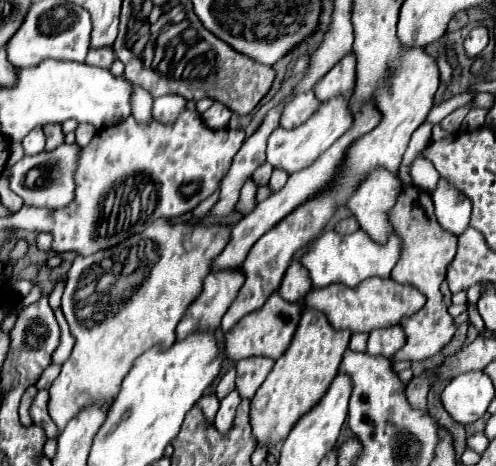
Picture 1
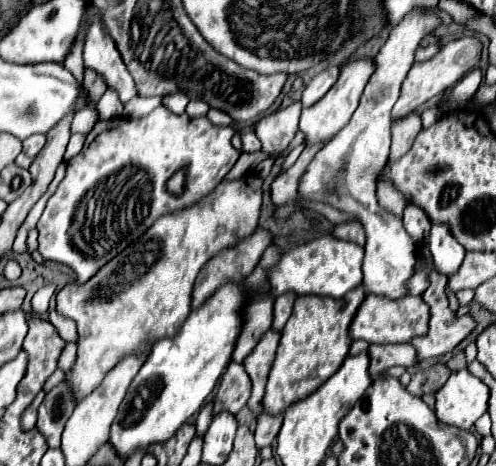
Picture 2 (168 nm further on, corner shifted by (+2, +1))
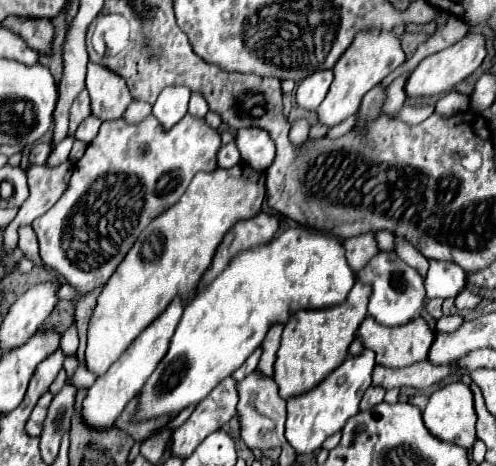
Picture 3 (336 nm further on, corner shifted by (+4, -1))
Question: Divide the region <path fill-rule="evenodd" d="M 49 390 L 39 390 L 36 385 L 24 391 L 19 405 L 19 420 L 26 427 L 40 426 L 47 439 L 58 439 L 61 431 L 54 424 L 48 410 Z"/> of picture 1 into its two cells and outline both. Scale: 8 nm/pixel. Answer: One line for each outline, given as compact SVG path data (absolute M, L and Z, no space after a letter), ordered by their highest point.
M36 385L31 386L30 388L26 389L26 391L24 391L23 397L21 398L19 405L19 420L20 423L26 427L31 427L31 425L33 425L33 421L30 416L30 408L37 392L38 388L36 388Z
M39 390L32 401L30 408L30 416L33 425L40 426L46 433L47 439L58 439L61 431L54 424L48 410L49 390Z

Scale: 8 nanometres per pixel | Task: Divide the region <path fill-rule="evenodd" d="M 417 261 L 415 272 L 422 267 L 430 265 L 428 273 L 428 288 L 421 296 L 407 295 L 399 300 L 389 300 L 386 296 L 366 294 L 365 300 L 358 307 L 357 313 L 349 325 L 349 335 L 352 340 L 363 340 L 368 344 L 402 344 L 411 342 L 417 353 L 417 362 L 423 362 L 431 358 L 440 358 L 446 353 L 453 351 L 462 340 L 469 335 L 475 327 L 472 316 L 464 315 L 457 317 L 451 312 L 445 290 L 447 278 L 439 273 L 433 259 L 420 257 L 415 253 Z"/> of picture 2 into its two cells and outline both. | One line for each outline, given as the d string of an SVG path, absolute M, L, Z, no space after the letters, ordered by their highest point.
M415 253L415 258L417 261L415 272L420 271L422 267L430 265L430 273L428 273L429 285L428 288L421 293L422 300L429 305L430 320L428 320L428 332L426 332L425 336L414 336L413 340L411 340L412 346L416 349L417 362L423 362L431 358L440 358L446 353L453 351L454 347L457 347L457 345L473 331L475 320L469 314L457 317L455 312L451 312L449 301L445 293L447 289L447 278L443 276L443 273L437 271L433 259L420 257L418 253Z
M366 294L357 313L349 325L352 340L363 340L368 344L402 344L413 340L414 336L425 336L430 320L429 305L422 296L407 295L399 300L389 300L386 296Z

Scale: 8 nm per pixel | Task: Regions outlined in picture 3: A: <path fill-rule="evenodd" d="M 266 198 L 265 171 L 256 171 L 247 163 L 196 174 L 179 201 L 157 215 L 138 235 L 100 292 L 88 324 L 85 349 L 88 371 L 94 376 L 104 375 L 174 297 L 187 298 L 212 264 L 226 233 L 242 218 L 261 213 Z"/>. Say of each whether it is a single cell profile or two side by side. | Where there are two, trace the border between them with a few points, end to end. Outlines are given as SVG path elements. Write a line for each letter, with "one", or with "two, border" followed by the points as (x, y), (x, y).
A: one

